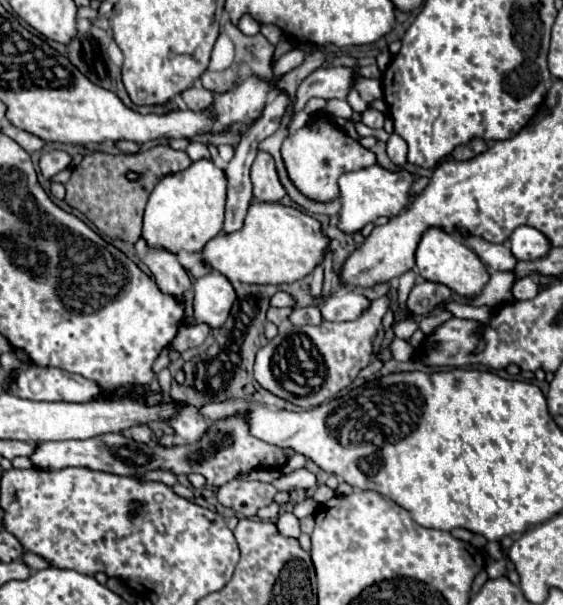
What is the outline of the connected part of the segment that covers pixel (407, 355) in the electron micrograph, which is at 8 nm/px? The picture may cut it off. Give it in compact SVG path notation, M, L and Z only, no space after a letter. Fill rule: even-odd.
M395 337L391 343L393 358L400 362L406 362L413 358L414 349L404 340Z

